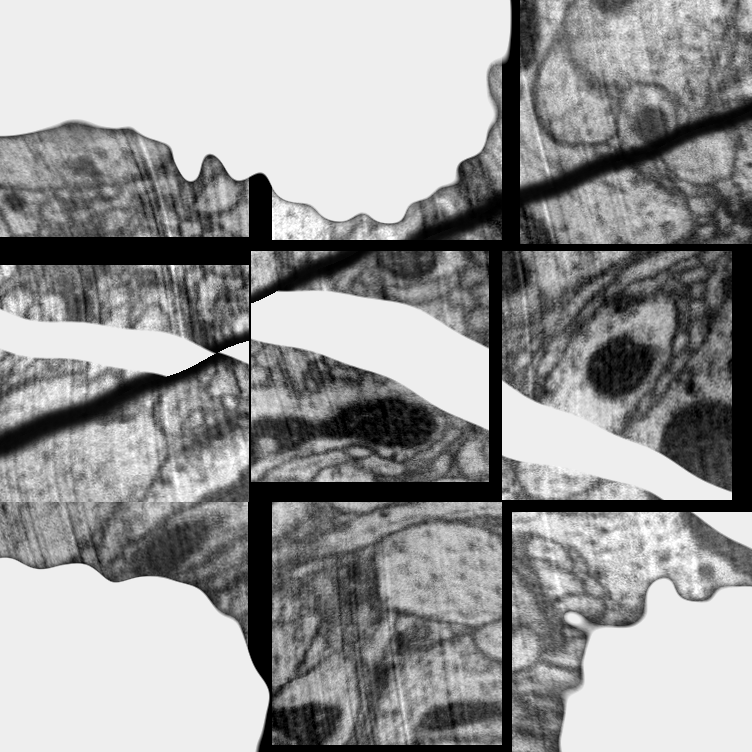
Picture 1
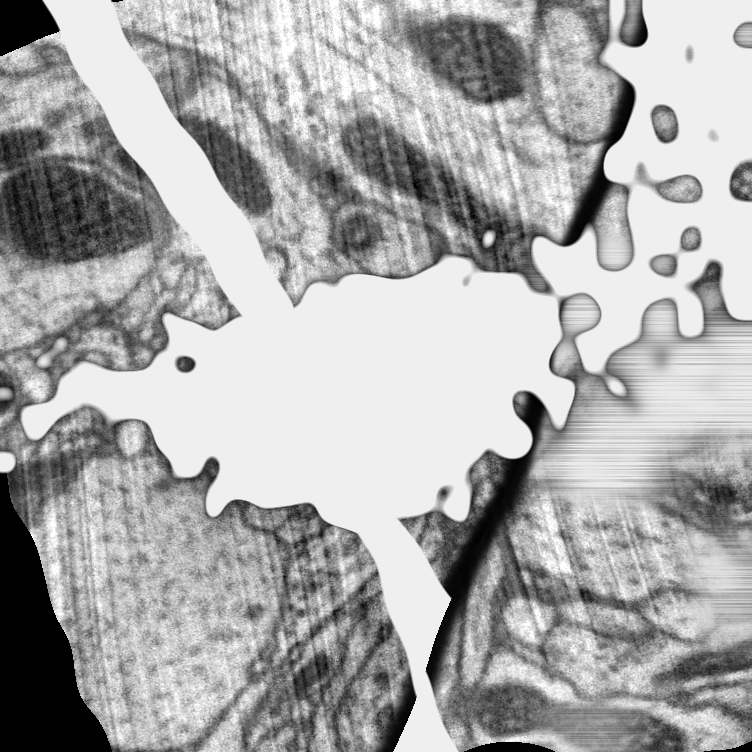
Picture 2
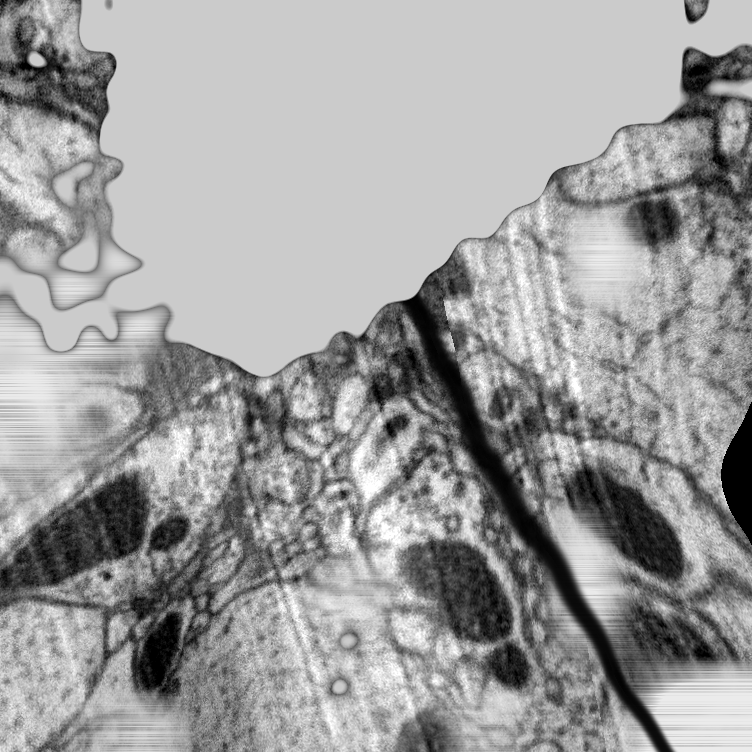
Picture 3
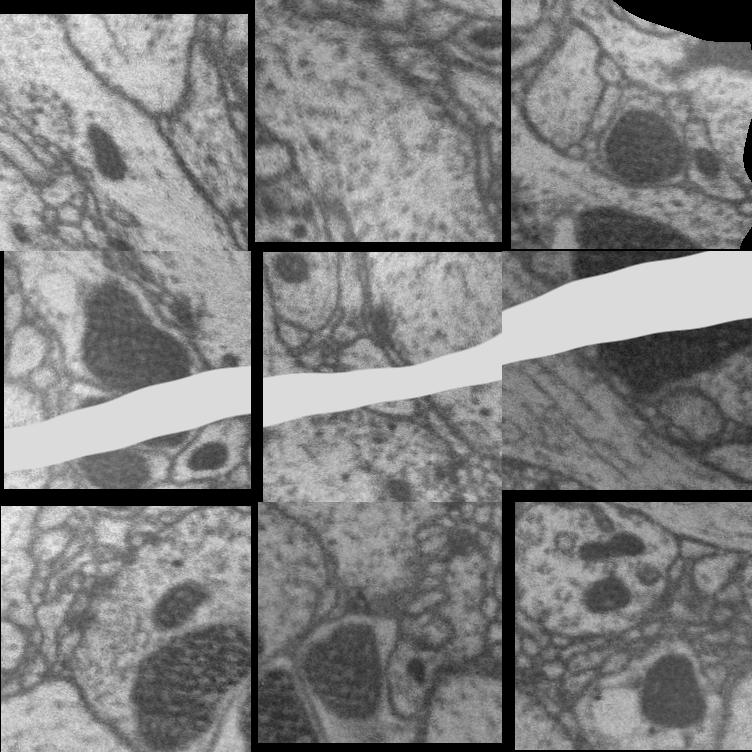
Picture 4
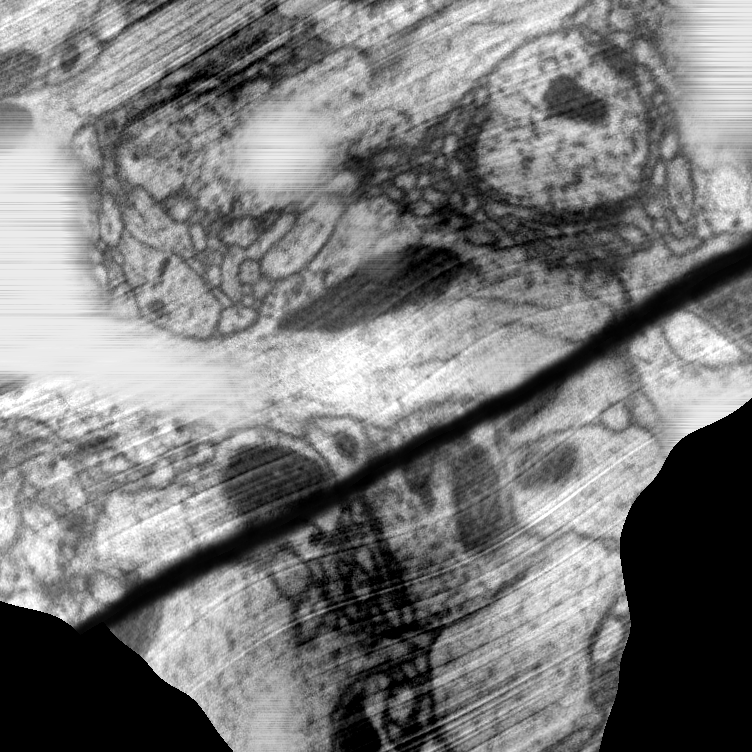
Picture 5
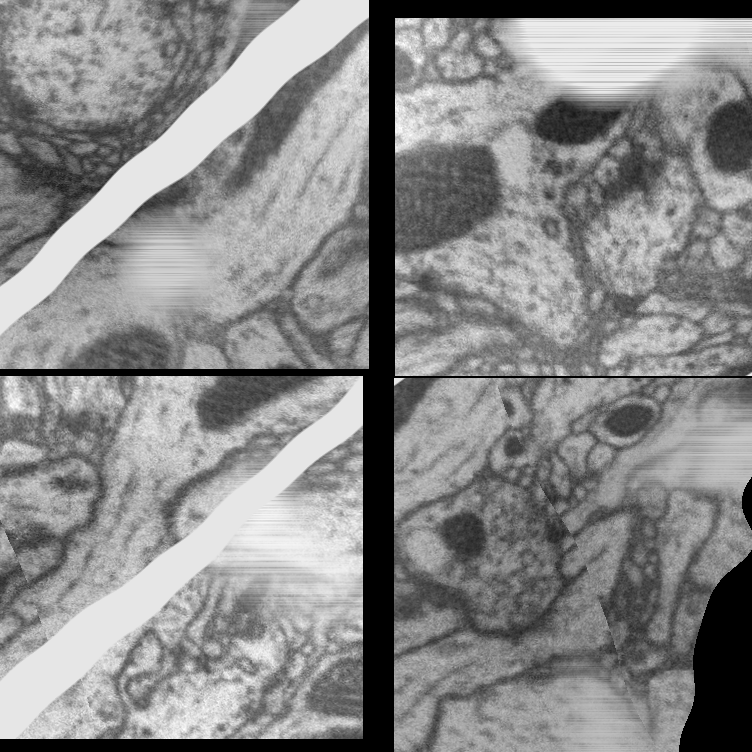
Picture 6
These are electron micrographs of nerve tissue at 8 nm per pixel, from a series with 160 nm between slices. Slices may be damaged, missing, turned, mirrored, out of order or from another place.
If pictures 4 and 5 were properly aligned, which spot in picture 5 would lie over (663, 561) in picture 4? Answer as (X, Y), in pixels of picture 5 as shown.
(594, 54)

